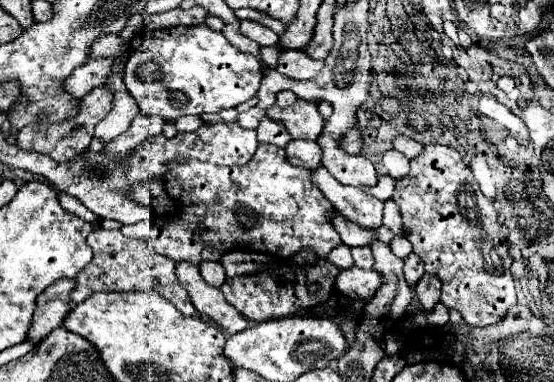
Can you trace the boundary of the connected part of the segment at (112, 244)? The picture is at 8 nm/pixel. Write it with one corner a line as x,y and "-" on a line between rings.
94,229
88,235
88,245
94,251
94,259
80,271
80,275
76,275
76,287
70,295
72,303
80,303
84,299
88,299
94,291
158,291
158,293
166,293
176,285
176,275
174,275
174,261
168,257
162,257
156,253
156,249
142,239
128,239
124,237
120,231
106,231
106,229

